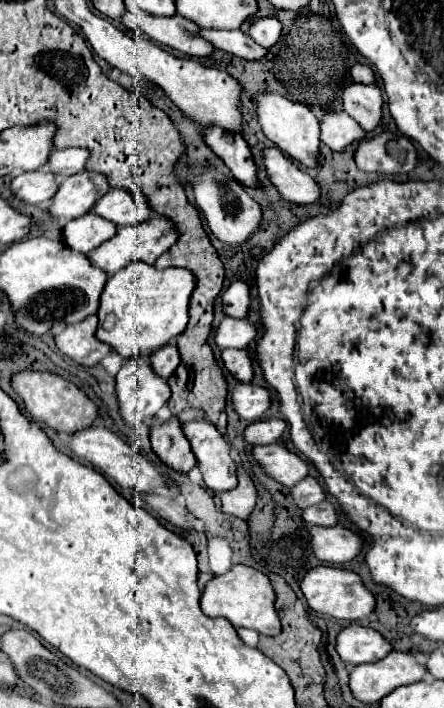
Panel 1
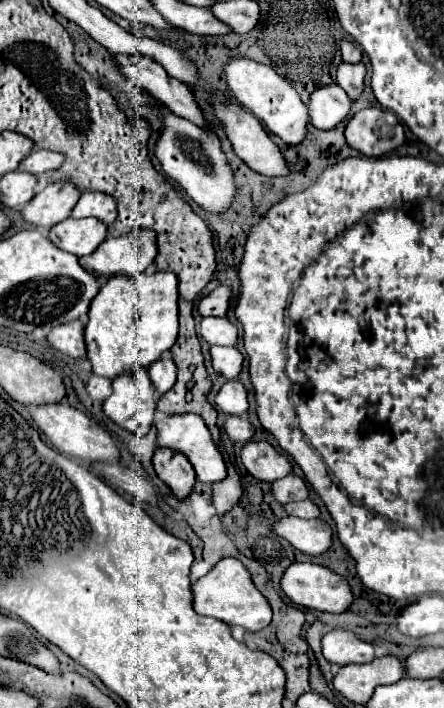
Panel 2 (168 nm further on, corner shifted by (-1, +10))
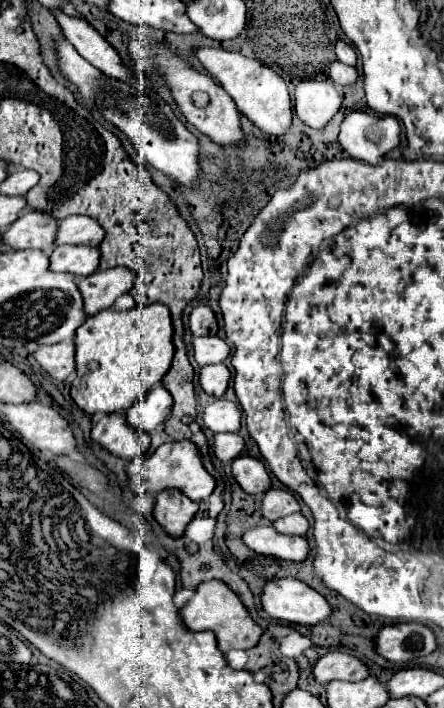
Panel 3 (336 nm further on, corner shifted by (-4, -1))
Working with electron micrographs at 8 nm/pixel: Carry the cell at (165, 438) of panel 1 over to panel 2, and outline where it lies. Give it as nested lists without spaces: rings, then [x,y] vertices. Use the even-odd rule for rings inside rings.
[[[156,449],[152,463],[158,477],[172,487],[178,499],[190,495],[196,475],[188,457],[184,457],[184,453],[172,453],[172,449]]]

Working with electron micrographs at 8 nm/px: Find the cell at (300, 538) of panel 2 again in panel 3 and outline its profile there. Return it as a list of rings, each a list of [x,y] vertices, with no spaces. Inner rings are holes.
[[[273,526],[249,528],[241,540],[247,548],[259,554],[271,554],[283,560],[305,560],[309,554],[309,546],[305,538],[279,534]]]

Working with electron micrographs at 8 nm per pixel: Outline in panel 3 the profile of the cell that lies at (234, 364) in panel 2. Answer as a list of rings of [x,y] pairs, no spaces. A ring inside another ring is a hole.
[[[211,364],[211,366],[203,366],[199,370],[199,386],[215,396],[215,398],[221,398],[229,386],[229,370],[225,364]]]

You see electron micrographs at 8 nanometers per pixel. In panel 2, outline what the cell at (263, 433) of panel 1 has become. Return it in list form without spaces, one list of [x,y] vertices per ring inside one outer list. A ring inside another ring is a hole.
[[[228,417],[224,423],[224,429],[232,441],[244,441],[246,443],[254,437],[254,427],[244,417]]]

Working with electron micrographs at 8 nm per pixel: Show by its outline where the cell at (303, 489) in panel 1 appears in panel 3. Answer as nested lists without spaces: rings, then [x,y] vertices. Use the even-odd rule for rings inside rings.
[[[269,490],[269,492],[265,492],[263,504],[261,504],[261,516],[263,518],[273,522],[277,518],[283,518],[283,516],[299,512],[299,510],[301,510],[301,506],[291,492],[287,492],[287,490]]]

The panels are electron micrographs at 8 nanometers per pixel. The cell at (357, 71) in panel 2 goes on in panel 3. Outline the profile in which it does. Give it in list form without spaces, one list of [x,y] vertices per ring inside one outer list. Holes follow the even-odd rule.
[[[335,60],[329,66],[329,78],[339,86],[353,86],[357,80],[357,70],[353,66],[347,66],[347,64]]]

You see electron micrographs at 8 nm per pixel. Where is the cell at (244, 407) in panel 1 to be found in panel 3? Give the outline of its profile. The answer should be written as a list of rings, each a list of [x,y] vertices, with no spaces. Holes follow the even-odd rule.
[[[217,398],[213,404],[209,404],[201,416],[203,426],[211,432],[237,432],[241,426],[241,410],[235,402],[229,402],[225,398]]]

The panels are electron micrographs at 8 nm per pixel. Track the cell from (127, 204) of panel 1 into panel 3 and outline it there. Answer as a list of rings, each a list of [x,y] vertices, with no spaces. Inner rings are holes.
[[[69,216],[57,226],[55,246],[73,244],[73,246],[99,246],[103,240],[103,228],[95,224],[89,216]]]

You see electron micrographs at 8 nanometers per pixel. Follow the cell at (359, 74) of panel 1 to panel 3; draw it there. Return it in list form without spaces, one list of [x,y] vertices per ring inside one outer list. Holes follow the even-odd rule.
[[[337,40],[335,42],[335,54],[337,54],[337,58],[343,62],[343,64],[349,64],[349,66],[355,66],[355,60],[357,60],[357,56],[355,56],[355,50],[347,44],[347,42],[343,42],[343,40]]]

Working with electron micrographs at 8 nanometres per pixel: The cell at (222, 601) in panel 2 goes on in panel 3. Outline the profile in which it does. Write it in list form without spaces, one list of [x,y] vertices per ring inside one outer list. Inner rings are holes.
[[[219,580],[201,582],[197,586],[193,598],[181,608],[179,616],[183,620],[183,626],[193,632],[203,632],[203,630],[213,632],[217,638],[217,648],[223,654],[227,654],[231,648],[249,650],[259,642],[259,636],[261,636],[261,628],[251,620],[251,616],[243,608],[243,602],[239,600],[239,596],[233,590],[229,590],[227,584],[223,584]]]

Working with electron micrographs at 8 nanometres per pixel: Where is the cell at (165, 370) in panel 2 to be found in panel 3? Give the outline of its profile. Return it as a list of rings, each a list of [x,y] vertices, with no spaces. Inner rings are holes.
[[[157,384],[155,388],[151,388],[147,396],[139,398],[127,410],[127,420],[137,432],[149,434],[159,424],[163,424],[169,414],[171,414],[171,396],[169,392],[165,392],[161,384]]]

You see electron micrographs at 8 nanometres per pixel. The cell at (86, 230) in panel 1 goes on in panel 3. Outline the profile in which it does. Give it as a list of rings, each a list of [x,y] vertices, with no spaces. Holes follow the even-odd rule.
[[[57,246],[51,254],[53,272],[69,272],[77,278],[93,274],[99,266],[99,248],[89,246]]]

